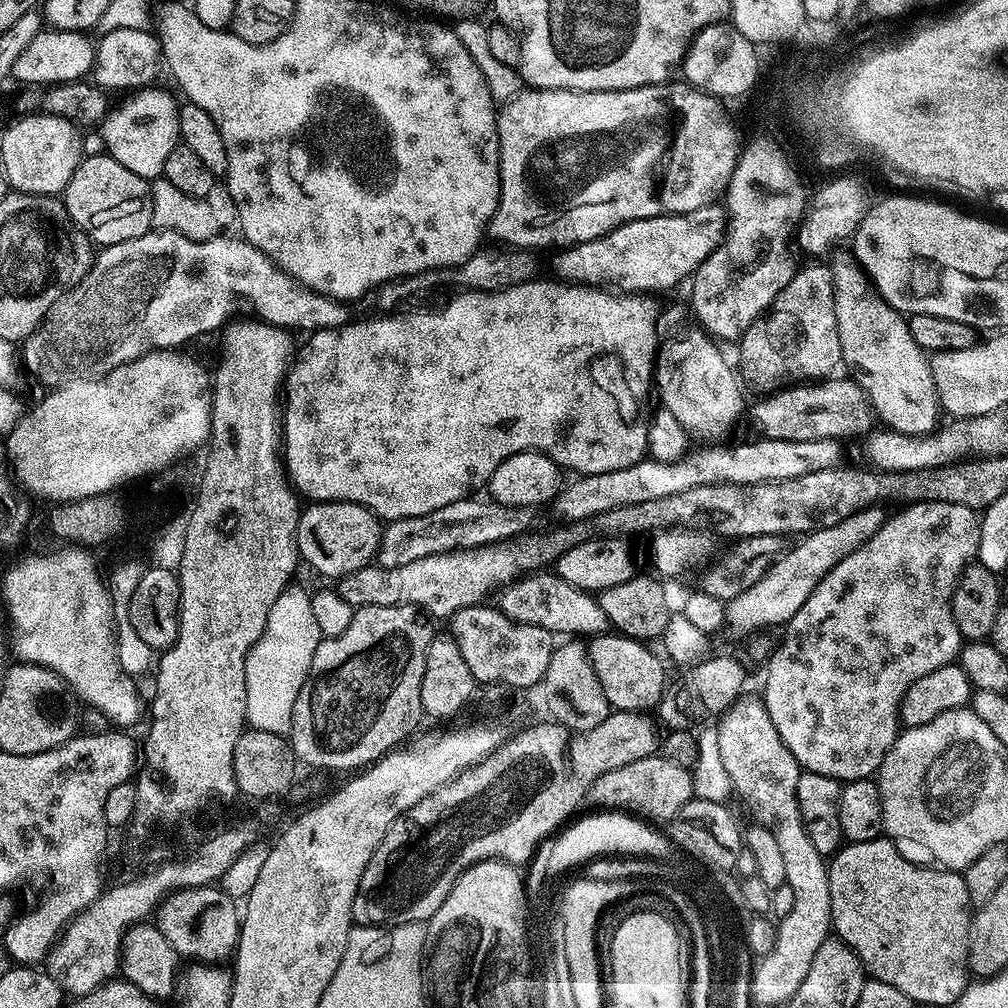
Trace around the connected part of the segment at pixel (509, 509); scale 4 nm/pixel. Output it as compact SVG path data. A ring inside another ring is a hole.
M491 498L476 499L450 502L450 506L442 506L442 510L434 510L430 514L391 521L380 533L380 549L376 551L375 563L384 568L406 566L406 562L418 562L418 558L430 558L434 554L457 552L463 548L499 544L523 537L529 531L529 509L499 504Z

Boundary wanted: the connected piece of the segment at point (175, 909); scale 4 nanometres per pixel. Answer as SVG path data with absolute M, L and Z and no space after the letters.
M219 887L175 889L164 898L154 914L159 932L170 942L177 955L204 962L220 962L233 953L239 940L241 915L235 899Z

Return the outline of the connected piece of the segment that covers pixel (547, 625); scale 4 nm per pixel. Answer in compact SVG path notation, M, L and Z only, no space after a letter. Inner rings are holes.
M552 570L525 574L507 585L499 596L500 611L505 612L514 622L533 624L553 634L565 632L565 637L568 638L591 638L607 633L610 628L599 599L593 593L570 586L570 582L566 582Z

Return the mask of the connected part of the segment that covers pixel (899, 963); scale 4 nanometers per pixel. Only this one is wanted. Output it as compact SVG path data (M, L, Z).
M891 839L845 843L828 864L832 932L855 951L871 979L881 980L906 994L917 1005L951 1006L970 983L968 941L974 905L963 875L956 870L911 864Z

